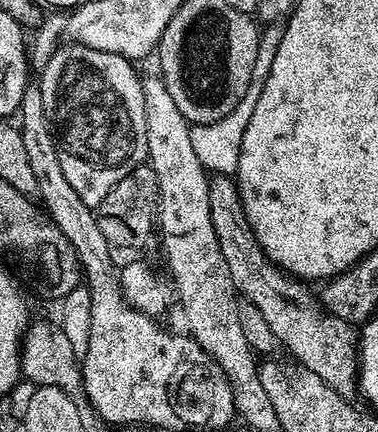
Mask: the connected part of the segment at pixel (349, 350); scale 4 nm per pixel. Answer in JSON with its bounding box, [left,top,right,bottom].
[208,175,360,399]

